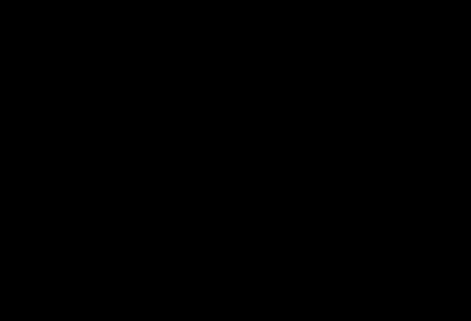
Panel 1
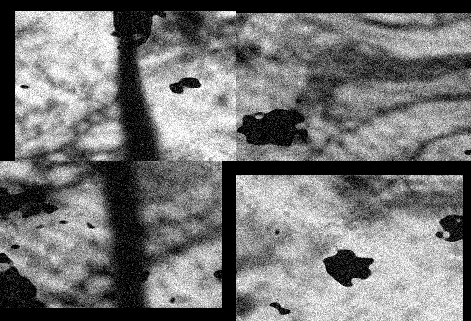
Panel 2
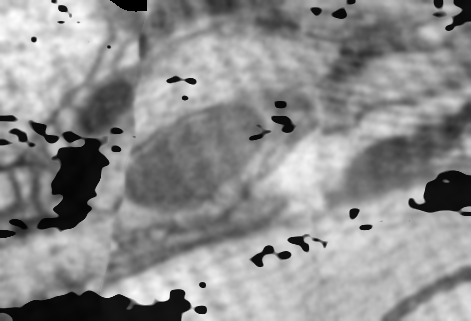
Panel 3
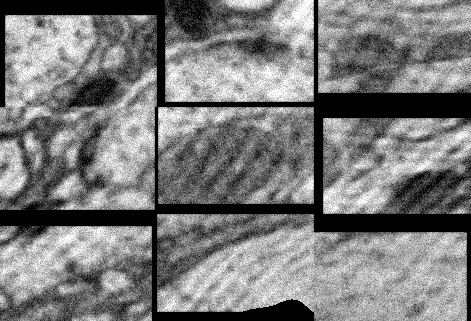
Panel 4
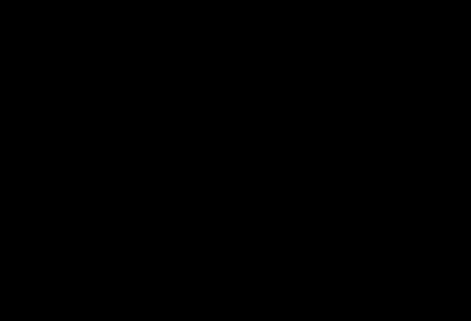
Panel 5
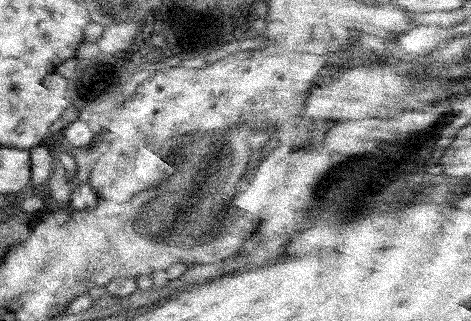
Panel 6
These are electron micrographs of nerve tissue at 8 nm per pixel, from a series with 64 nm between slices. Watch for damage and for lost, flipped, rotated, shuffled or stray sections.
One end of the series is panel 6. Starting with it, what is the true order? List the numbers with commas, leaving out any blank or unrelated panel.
6, 3, 4, 2

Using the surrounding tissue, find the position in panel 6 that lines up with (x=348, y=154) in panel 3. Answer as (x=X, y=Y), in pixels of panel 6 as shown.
(x=318, y=170)

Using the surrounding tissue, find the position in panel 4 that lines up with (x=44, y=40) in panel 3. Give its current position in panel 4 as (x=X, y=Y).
(x=40, y=42)

